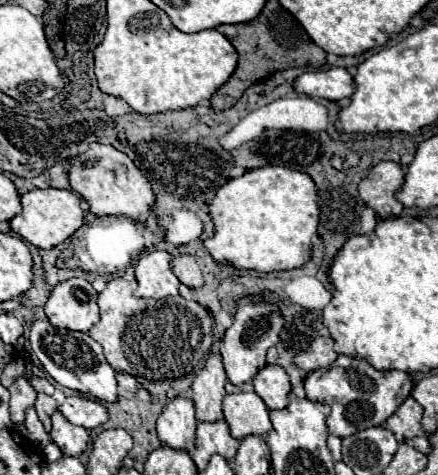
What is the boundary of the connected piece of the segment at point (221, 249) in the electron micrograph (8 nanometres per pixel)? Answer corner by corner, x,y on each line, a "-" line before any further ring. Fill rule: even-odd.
257,168
249,170
239,178
223,184
215,198
209,204
209,216
215,224
215,234
203,240
203,246
219,264
231,264
239,270
255,270
255,272
275,272
275,270
293,270
303,266
309,260
309,244
317,232
319,224
319,206
317,192
311,176
305,172
289,170
289,168

